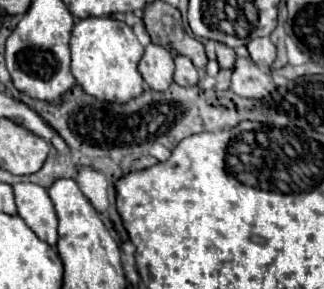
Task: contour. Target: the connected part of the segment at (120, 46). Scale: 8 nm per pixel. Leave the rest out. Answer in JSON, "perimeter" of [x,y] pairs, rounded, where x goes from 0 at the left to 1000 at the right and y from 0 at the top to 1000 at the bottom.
{"perimeter":[[[333,55],[241,69],[222,104],[216,173],[222,263],[265,325],[321,353],[389,360],[444,318],[451,291],[426,249],[426,215],[444,194],[444,159],[426,145],[407,97],[383,76]]]}

